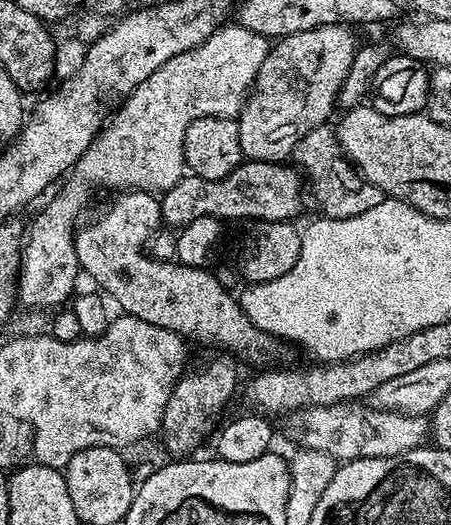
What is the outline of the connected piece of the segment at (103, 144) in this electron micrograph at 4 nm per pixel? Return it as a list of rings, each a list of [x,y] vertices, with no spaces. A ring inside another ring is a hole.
[[[234,22],[234,25],[232,24],[233,23],[231,23],[229,26],[223,26],[219,28],[218,31],[213,32],[213,34],[209,36],[206,39],[206,41],[202,43],[200,46],[196,46],[195,48],[193,48],[192,50],[188,50],[184,54],[176,54],[176,58],[168,58],[168,62],[164,62],[164,66],[160,66],[160,70],[156,70],[152,74],[148,74],[148,78],[144,78],[144,82],[140,82],[134,88],[129,89],[128,95],[125,97],[125,99],[121,101],[121,104],[123,103],[122,109],[120,109],[119,112],[117,109],[117,111],[115,111],[113,115],[109,117],[108,123],[105,125],[105,127],[103,127],[102,131],[99,132],[98,135],[94,137],[94,141],[90,143],[90,145],[88,146],[88,150],[74,164],[73,168],[78,172],[78,180],[74,180],[74,188],[70,188],[70,192],[66,192],[66,196],[55,195],[53,199],[51,199],[52,200],[51,204],[48,205],[47,208],[44,209],[43,212],[40,213],[39,216],[35,218],[32,224],[29,223],[28,235],[25,237],[24,255],[22,257],[21,272],[18,275],[18,286],[17,286],[17,299],[21,301],[22,304],[24,302],[30,308],[42,308],[42,307],[54,308],[55,307],[54,309],[57,309],[59,306],[62,306],[62,305],[57,306],[57,304],[64,303],[66,299],[67,299],[66,300],[66,303],[67,303],[67,301],[69,301],[71,297],[75,295],[76,289],[74,289],[74,283],[77,282],[78,276],[80,277],[80,269],[78,266],[78,258],[74,254],[74,234],[76,231],[76,223],[74,224],[74,215],[76,215],[77,212],[80,211],[82,207],[84,207],[85,205],[87,206],[88,201],[90,200],[90,197],[86,195],[86,188],[94,188],[96,190],[102,190],[102,188],[114,188],[113,190],[137,190],[140,192],[153,192],[155,194],[161,194],[161,193],[167,192],[167,190],[169,190],[172,186],[176,186],[176,182],[180,182],[183,176],[187,175],[187,172],[188,172],[188,169],[186,166],[186,154],[185,154],[185,146],[184,146],[184,140],[186,138],[186,135],[188,134],[188,126],[192,126],[192,122],[196,122],[200,118],[208,118],[209,116],[228,116],[228,117],[234,118],[234,117],[237,117],[238,113],[242,111],[242,105],[245,104],[248,93],[251,91],[251,89],[253,89],[254,79],[258,77],[258,71],[260,70],[260,66],[264,66],[264,58],[266,57],[267,54],[269,54],[272,44],[271,44],[271,41],[267,39],[267,37],[261,36],[260,34],[256,34],[255,32],[253,32],[252,30],[248,30],[247,28],[243,28],[241,23]]]

